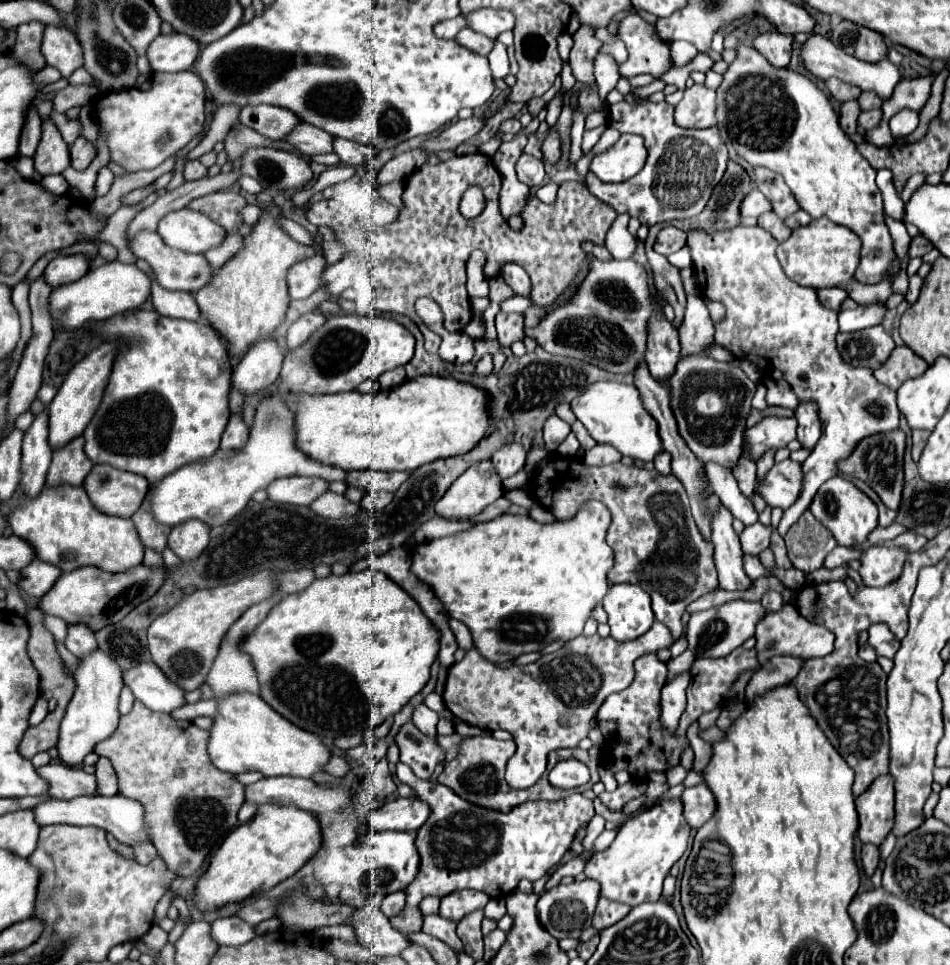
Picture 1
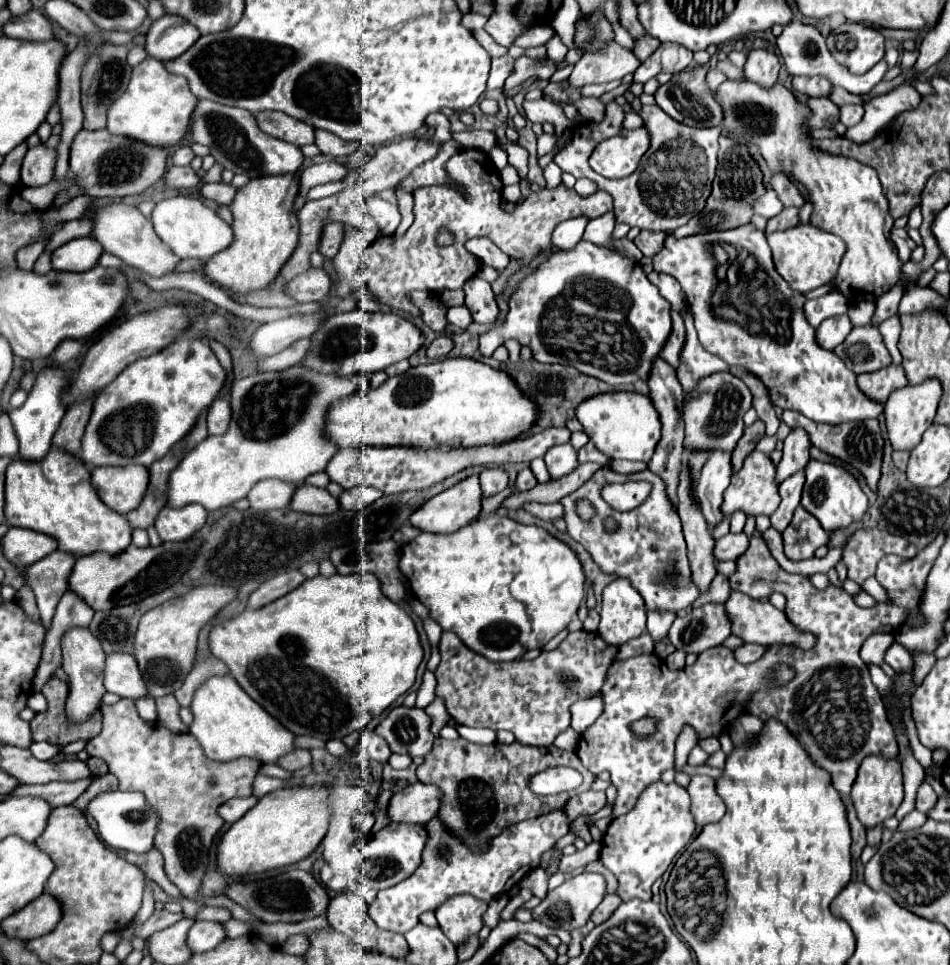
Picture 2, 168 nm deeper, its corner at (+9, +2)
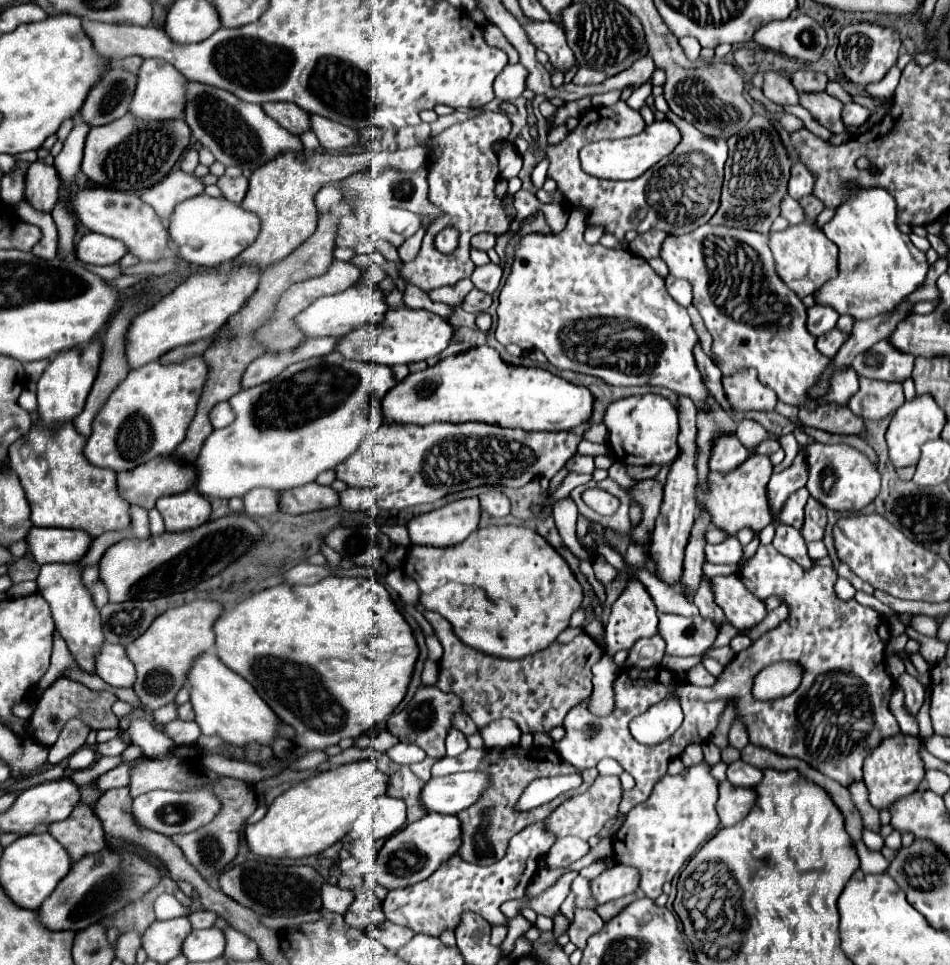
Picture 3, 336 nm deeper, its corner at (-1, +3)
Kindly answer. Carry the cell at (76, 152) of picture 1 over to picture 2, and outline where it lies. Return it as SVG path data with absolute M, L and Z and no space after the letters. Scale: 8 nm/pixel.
M80 130L72 140L70 170L76 174L84 194L94 198L124 198L128 194L140 194L164 176L166 154L164 148L144 146L126 136L114 136L108 130Z

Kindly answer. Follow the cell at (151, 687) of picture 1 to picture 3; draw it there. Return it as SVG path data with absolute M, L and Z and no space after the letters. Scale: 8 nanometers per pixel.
M104 643L96 657L96 675L102 677L112 687L132 687L136 681L136 669L126 657L126 651L122 645L110 645Z

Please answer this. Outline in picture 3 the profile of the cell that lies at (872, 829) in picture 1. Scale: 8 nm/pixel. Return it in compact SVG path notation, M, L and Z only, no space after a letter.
M898 733L894 737L886 737L886 741L874 747L864 761L864 783L870 793L870 803L876 809L886 809L896 799L914 793L924 781L924 775L926 769L920 757L920 739L914 735Z

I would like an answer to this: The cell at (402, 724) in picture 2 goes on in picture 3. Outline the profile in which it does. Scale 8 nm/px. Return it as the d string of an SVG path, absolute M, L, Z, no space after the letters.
M420 685L418 691L414 693L412 701L404 707L404 711L394 713L388 719L388 731L392 735L396 735L400 741L408 741L408 743L422 747L428 757L442 759L444 757L444 739L446 739L448 731L454 727L452 717L460 711L462 711L462 701L458 701L458 697L454 697L452 693L442 693L436 685L430 685L430 687Z

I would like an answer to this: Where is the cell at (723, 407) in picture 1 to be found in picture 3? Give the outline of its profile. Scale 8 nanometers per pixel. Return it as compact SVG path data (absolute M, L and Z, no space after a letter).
M744 369L722 379L728 401L738 411L772 411L776 407L776 393L758 381L754 369Z

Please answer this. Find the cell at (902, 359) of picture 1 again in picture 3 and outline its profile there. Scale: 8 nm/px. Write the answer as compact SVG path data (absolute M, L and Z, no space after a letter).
M860 377L860 389L850 397L848 407L854 415L864 421L880 421L886 415L892 415L906 399L900 383L876 381Z

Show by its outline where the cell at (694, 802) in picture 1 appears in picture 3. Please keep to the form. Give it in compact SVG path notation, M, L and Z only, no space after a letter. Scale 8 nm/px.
M730 781L720 783L720 799L718 799L718 815L724 827L736 825L742 821L750 809L756 805L756 791L748 787L736 787Z

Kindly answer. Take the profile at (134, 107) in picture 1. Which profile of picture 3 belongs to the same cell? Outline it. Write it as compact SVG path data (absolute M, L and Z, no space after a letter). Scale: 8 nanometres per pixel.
M146 59L140 67L138 73L138 85L134 91L134 99L130 103L130 113L136 115L138 119L176 119L184 115L184 105L186 105L186 77L178 73L170 63L162 59Z

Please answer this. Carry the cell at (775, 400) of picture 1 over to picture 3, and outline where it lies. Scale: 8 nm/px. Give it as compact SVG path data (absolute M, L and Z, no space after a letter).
M824 403L814 411L800 409L798 421L802 425L810 425L842 435L860 435L864 431L864 421L856 417L846 405L836 405L836 403Z

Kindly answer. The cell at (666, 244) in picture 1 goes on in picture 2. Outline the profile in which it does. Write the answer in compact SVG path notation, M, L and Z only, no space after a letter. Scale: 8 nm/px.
M642 230L636 238L634 238L634 244L640 248L640 252L644 256L654 256L658 254L660 246L664 246L664 238L668 234L664 232L650 232L650 230Z

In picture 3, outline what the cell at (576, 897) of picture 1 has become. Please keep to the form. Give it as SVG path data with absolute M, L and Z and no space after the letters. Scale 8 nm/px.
M616 863L614 867L606 869L598 879L590 881L590 887L598 903L608 903L634 893L638 889L638 881L640 877L634 867Z

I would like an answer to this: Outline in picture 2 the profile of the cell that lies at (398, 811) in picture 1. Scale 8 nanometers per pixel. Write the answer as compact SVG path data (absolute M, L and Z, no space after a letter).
M416 782L390 798L386 816L390 822L396 824L408 822L424 826L430 818L436 816L438 808L440 808L440 790L436 790L436 786Z

